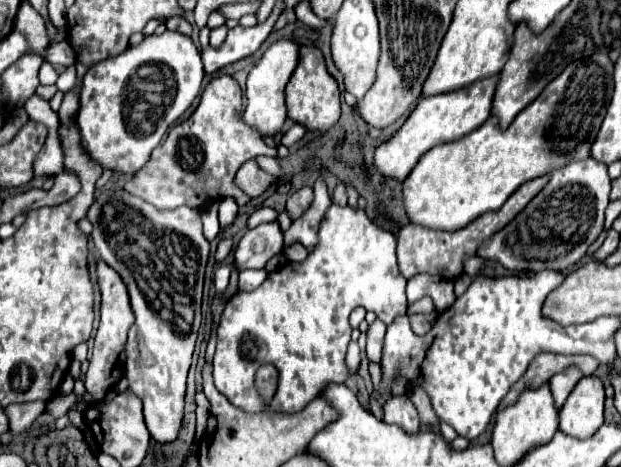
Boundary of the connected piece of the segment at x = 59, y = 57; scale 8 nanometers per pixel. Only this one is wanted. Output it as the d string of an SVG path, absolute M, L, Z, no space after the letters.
M56 42L46 48L46 62L50 64L62 64L62 66L72 66L76 62L76 56L72 54L72 46L68 42Z

